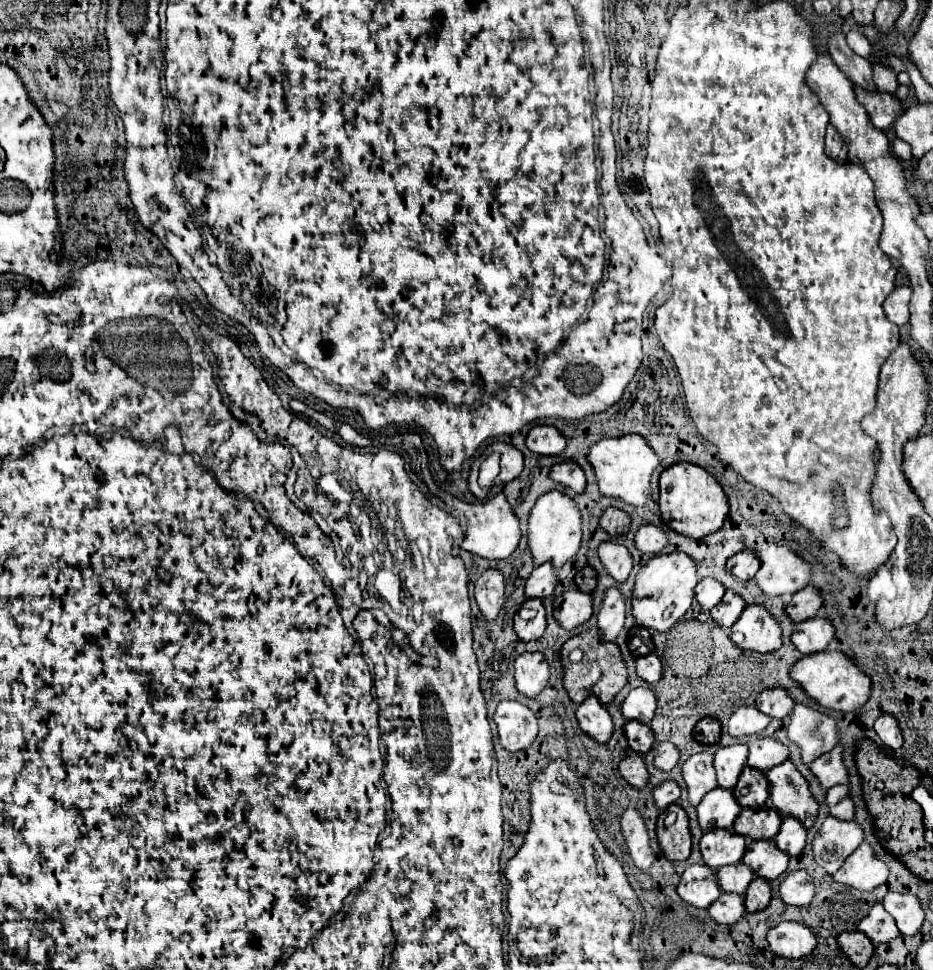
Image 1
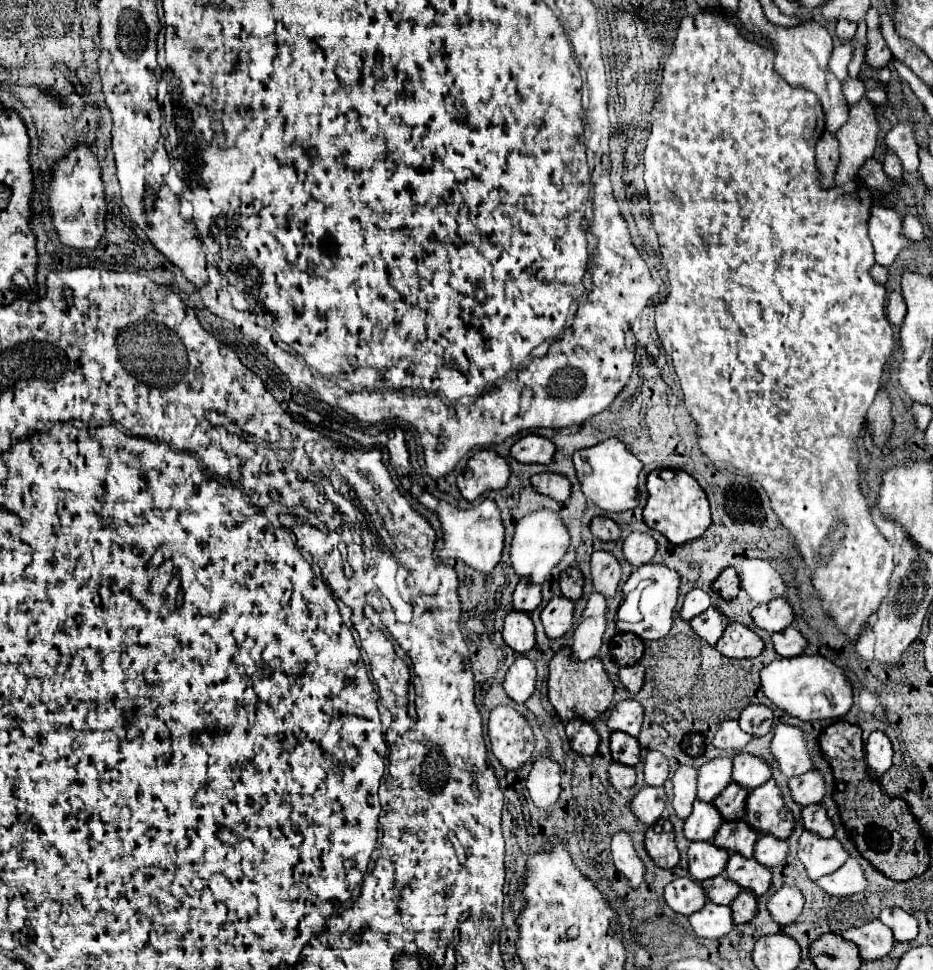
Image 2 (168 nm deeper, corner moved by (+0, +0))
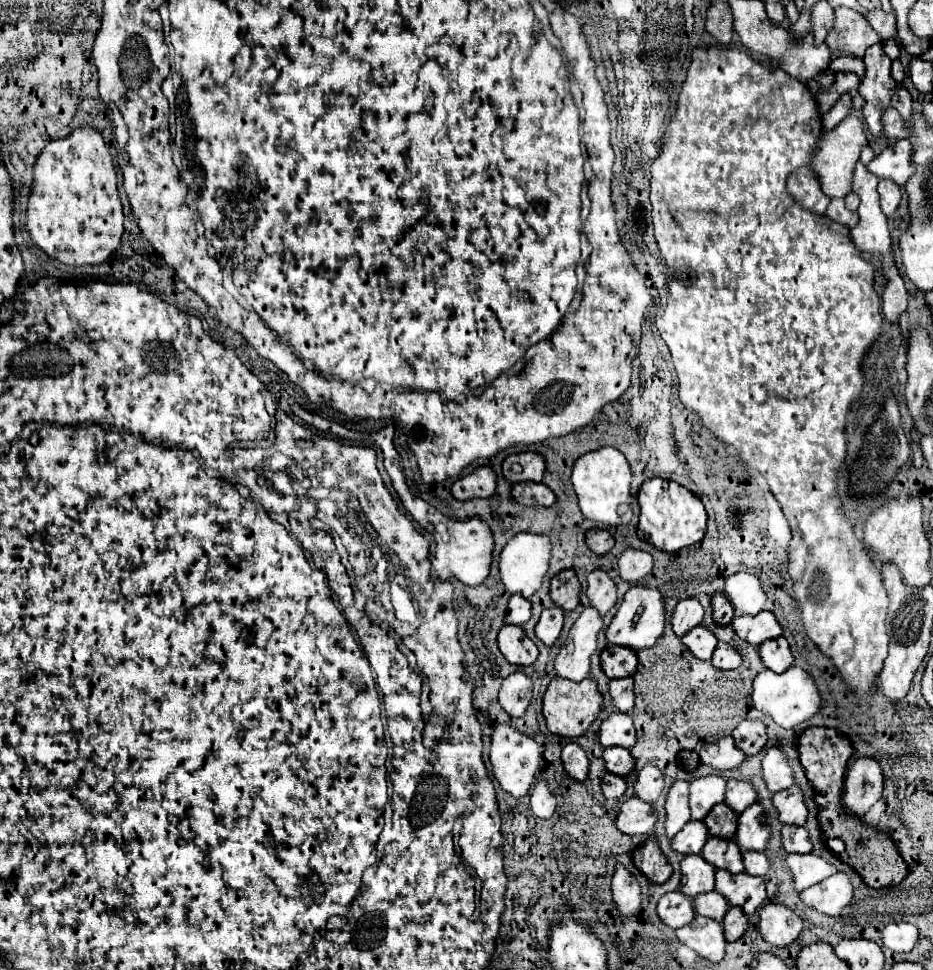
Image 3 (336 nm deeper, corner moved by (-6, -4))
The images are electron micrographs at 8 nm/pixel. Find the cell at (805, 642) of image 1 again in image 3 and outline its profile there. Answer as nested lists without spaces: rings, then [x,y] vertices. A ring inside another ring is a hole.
[[[778,637],[778,639],[762,643],[758,647],[758,655],[760,655],[762,663],[766,665],[766,669],[770,669],[774,673],[786,671],[794,661],[792,659],[792,651],[790,651],[790,647],[788,647],[784,637]]]

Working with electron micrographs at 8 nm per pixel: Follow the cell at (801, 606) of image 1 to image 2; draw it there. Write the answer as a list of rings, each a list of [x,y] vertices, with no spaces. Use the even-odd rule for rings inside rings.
[[[778,597],[774,601],[768,601],[764,605],[754,607],[752,617],[760,629],[776,633],[776,631],[782,631],[792,625],[794,609],[786,597]]]

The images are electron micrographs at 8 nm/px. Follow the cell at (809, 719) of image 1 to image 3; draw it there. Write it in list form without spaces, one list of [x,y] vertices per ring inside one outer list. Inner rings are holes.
[[[770,747],[762,759],[762,779],[768,791],[776,793],[794,785],[792,769],[780,747]]]

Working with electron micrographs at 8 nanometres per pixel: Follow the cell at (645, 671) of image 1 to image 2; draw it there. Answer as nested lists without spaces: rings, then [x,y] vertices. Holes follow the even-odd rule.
[[[640,663],[630,665],[630,667],[622,667],[620,669],[620,681],[624,683],[626,691],[636,695],[644,685],[644,673],[646,673],[646,669]]]

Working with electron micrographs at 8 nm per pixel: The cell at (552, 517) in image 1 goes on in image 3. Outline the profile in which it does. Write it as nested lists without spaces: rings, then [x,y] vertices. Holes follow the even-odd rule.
[[[520,533],[516,537],[512,537],[504,549],[500,551],[500,559],[498,559],[498,569],[500,569],[500,581],[504,585],[504,589],[508,593],[520,593],[522,597],[530,597],[534,595],[540,585],[542,579],[548,571],[548,561],[550,561],[550,539],[546,535],[534,535],[534,533]]]

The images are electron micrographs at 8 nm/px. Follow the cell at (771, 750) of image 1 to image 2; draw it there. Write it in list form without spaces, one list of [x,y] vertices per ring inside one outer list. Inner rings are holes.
[[[750,753],[734,755],[734,769],[732,769],[734,783],[752,791],[762,783],[766,783],[770,777],[772,777],[772,767],[766,759]]]

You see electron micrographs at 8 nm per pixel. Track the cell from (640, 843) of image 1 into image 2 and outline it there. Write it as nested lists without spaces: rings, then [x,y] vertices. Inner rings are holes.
[[[618,831],[612,837],[612,859],[616,869],[628,877],[632,887],[638,887],[644,881],[646,875],[646,865],[642,863],[642,859],[636,855],[636,849],[632,845],[632,837],[626,831]]]

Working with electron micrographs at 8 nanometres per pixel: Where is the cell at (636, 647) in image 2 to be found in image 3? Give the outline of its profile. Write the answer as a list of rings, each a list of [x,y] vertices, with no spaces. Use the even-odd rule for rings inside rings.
[[[608,645],[600,655],[600,665],[608,679],[620,679],[620,677],[634,675],[638,667],[638,659],[636,659],[636,653],[628,647]]]

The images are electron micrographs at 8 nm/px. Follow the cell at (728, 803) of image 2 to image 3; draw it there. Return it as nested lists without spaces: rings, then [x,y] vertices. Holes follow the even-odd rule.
[[[720,803],[720,805],[712,807],[712,811],[704,817],[704,825],[708,827],[708,833],[712,837],[732,841],[736,835],[736,819],[738,819],[738,815],[734,811],[730,811],[730,807]]]

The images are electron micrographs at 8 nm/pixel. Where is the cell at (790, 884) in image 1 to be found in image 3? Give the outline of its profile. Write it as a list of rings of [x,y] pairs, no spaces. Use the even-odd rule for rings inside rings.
[[[764,905],[760,909],[760,935],[774,947],[788,947],[802,931],[802,919],[784,905]]]

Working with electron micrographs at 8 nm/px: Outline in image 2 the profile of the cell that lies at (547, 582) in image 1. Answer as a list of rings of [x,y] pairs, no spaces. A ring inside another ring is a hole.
[[[520,579],[514,591],[514,609],[516,611],[534,611],[542,603],[542,587],[530,585],[530,579]]]

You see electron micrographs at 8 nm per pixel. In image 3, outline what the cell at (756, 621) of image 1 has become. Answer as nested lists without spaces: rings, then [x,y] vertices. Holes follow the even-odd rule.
[[[718,643],[710,661],[712,661],[712,665],[716,669],[728,671],[728,669],[736,669],[742,663],[742,657],[740,657],[740,653],[734,647],[730,647],[726,643]]]

